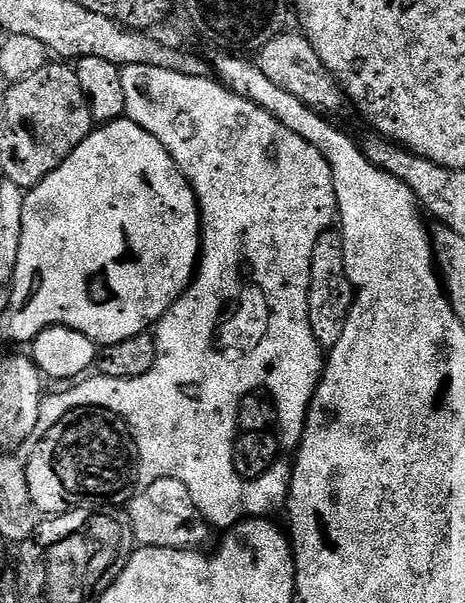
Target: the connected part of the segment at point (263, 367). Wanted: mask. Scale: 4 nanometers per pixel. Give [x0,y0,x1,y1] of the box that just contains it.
[29,64,338,530]

